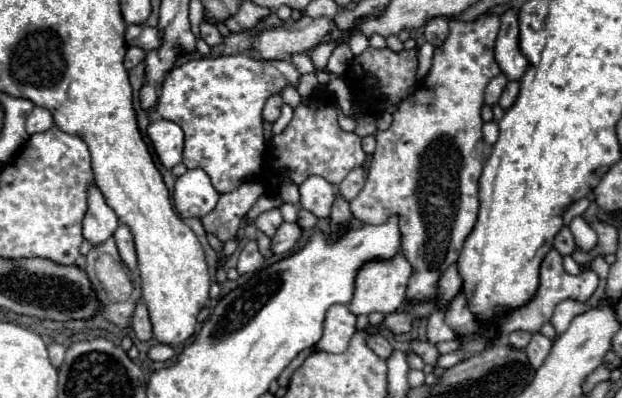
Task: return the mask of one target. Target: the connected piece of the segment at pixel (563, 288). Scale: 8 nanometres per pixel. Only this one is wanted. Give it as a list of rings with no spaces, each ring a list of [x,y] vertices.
[[[551,249],[547,253],[547,257],[541,263],[541,281],[539,281],[539,289],[535,293],[535,297],[521,309],[511,311],[509,315],[505,315],[503,319],[499,319],[499,333],[511,333],[511,331],[529,331],[529,333],[537,333],[543,323],[547,323],[551,319],[551,313],[555,309],[555,305],[563,299],[577,299],[577,301],[587,301],[591,297],[591,293],[597,287],[597,275],[593,271],[585,271],[581,275],[569,275],[563,269],[563,257],[559,255],[557,249]]]

